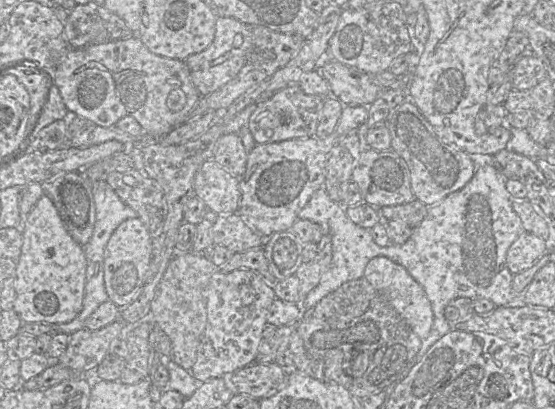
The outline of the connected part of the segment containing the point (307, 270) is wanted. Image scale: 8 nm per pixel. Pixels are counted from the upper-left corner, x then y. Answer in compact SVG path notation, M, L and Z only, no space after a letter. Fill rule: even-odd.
M324 234L318 243L318 252L309 262L303 262L295 272L300 283L300 301L320 282L329 269L332 260L332 242L330 234Z

